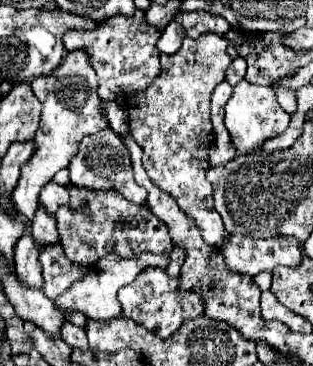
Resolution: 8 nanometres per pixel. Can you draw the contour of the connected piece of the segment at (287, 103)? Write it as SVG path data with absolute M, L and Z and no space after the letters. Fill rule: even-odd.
M278 89L276 97L280 106L288 113L292 114L297 108L296 94L293 90Z

